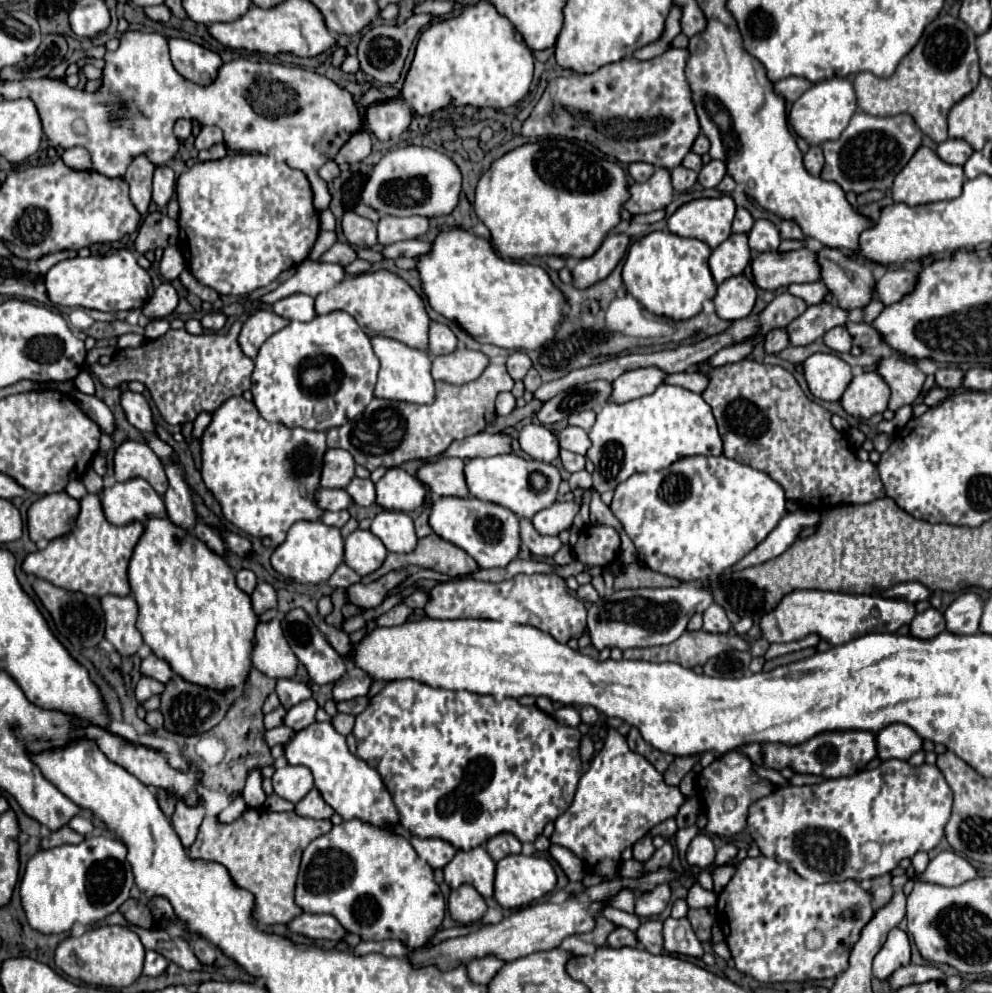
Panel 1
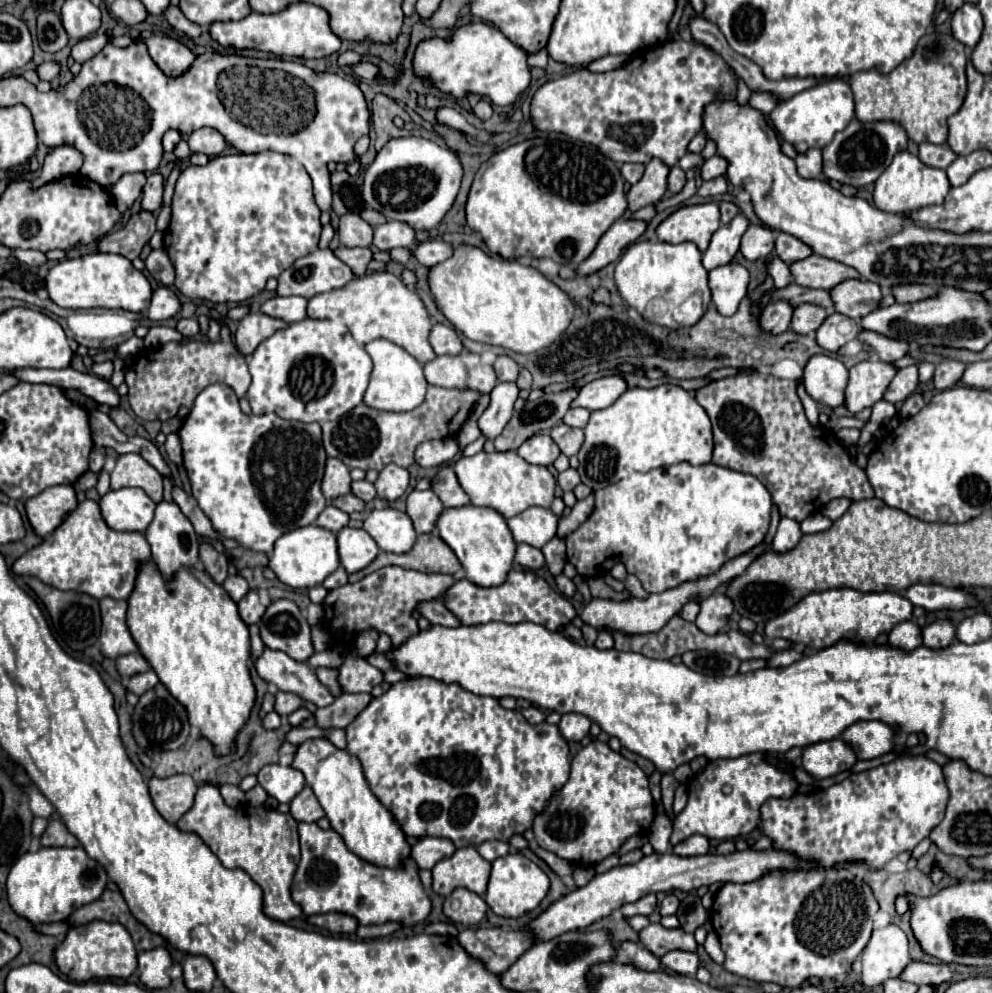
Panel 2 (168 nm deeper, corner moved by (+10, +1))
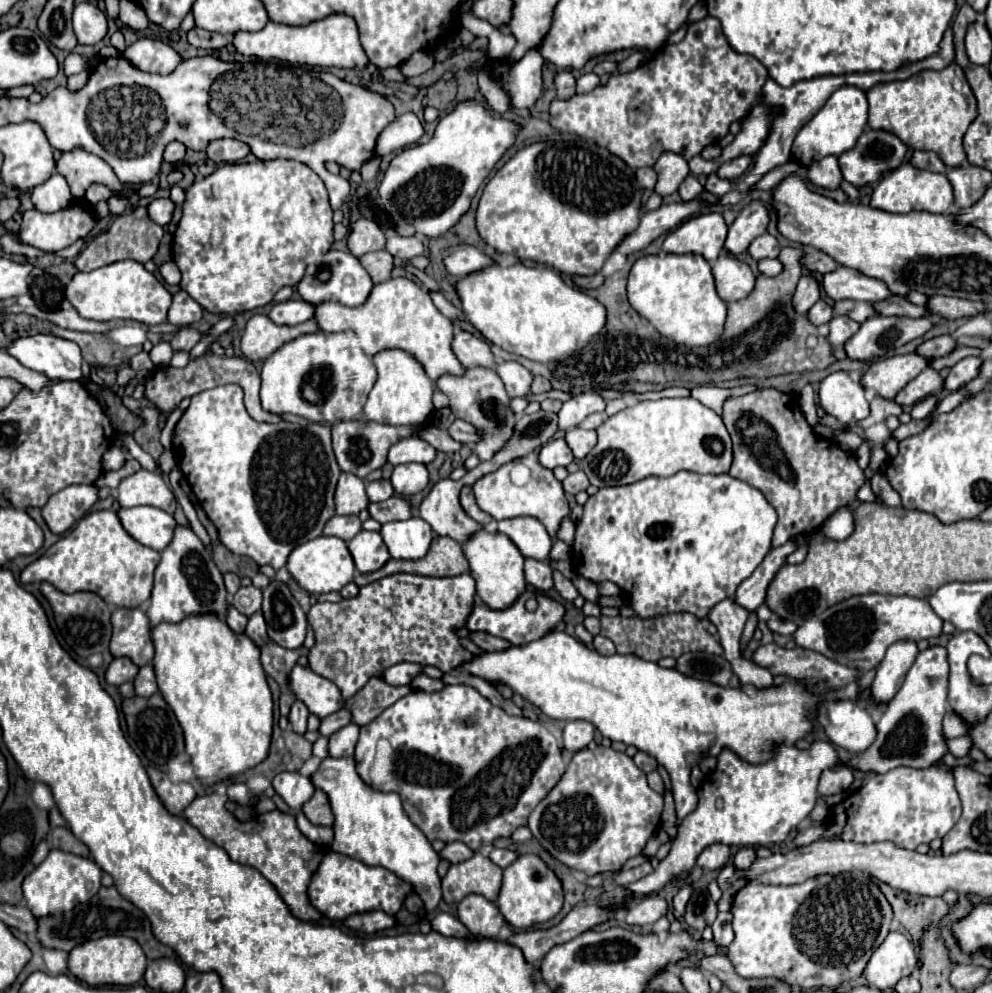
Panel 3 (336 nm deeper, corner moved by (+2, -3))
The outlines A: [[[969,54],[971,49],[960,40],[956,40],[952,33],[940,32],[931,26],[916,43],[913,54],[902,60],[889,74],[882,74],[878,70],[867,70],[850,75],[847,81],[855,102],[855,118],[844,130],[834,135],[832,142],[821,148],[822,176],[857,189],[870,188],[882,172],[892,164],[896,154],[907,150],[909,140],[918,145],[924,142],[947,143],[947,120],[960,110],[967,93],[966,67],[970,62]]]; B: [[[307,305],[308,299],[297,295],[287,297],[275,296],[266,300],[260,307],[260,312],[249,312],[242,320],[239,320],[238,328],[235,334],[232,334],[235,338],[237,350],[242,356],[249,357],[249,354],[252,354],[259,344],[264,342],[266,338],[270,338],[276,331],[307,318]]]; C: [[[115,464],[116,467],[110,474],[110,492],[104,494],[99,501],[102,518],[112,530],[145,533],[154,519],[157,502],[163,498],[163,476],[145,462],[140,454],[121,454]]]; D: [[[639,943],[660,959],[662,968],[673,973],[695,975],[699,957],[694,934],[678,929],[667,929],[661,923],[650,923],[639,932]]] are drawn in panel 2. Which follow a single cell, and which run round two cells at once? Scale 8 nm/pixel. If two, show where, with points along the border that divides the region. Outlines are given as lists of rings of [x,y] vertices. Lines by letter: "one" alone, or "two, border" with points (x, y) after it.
A: two, border (855, 117), (861, 121), (876, 121), (879, 119), (897, 121), (909, 139)
B: two, border (260, 312), (273, 317), (279, 317), (288, 324)
C: two, border (110, 489), (125, 486), (139, 487), (156, 503)
D: two, border (695, 951), (678, 948), (670, 949), (658, 958)

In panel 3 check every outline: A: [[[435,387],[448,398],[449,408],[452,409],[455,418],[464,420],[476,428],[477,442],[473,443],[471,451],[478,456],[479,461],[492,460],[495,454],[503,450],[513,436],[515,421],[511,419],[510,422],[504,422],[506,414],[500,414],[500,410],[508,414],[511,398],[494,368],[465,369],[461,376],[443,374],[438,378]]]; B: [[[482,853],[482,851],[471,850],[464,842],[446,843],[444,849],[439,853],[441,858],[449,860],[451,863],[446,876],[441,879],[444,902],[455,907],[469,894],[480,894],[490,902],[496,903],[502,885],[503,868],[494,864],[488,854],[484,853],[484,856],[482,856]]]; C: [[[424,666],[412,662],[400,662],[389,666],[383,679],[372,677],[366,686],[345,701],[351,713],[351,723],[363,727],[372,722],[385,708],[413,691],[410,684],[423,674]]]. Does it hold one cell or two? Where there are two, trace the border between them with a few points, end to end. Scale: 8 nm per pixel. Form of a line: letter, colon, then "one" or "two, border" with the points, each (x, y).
A: one
B: two, border (475, 851), (467, 859), (451, 864)
C: two, border (383, 678), (388, 684), (409, 685)

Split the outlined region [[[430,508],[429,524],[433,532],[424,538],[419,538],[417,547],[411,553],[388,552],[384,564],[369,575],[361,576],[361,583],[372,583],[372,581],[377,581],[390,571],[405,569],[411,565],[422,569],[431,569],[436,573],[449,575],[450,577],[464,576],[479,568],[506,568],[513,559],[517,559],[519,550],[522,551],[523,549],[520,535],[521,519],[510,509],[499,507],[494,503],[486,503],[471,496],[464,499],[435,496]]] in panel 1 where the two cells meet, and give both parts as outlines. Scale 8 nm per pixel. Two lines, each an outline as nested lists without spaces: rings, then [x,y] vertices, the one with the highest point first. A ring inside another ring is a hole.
[[[435,496],[430,508],[429,524],[433,533],[466,551],[480,569],[506,568],[513,559],[517,559],[519,550],[523,549],[521,519],[510,509],[471,496],[464,499]]]
[[[432,532],[419,538],[417,547],[411,553],[388,552],[384,564],[369,575],[361,576],[361,583],[372,583],[390,571],[411,565],[450,577],[464,576],[479,569],[476,561],[466,551]]]

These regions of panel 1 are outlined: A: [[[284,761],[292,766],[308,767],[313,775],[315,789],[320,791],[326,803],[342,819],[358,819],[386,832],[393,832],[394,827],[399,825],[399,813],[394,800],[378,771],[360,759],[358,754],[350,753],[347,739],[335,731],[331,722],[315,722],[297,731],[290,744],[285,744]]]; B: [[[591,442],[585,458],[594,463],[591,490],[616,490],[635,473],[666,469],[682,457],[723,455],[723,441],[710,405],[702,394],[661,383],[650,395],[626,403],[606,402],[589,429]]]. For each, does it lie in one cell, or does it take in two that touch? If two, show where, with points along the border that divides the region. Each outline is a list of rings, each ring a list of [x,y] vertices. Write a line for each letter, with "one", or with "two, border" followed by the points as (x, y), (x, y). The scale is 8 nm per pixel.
A: one
B: one

